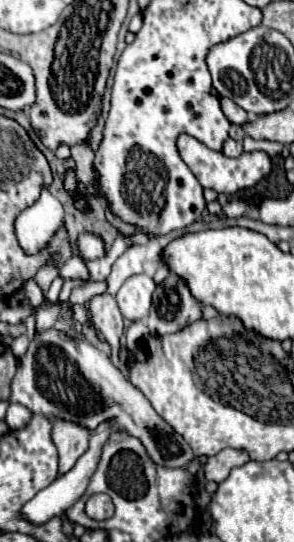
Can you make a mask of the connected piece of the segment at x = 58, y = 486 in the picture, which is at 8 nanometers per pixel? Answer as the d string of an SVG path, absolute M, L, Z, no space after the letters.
M103 423L103 425L99 425L99 429L95 431L95 433L91 433L91 441L89 441L89 451L77 461L77 465L69 471L69 473L65 473L65 475L59 475L49 487L45 487L43 491L39 491L29 503L25 503L25 507L21 509L21 515L25 517L25 519L29 519L31 523L35 523L35 525L41 525L41 523L45 523L45 521L49 521L51 517L55 517L55 515L61 515L63 511L67 511L83 493L85 493L85 489L87 489L87 483L89 483L89 479L91 479L91 475L93 475L93 471L95 471L95 467L97 467L97 461L99 461L99 455L101 455L101 447L103 447L103 443L107 441L107 437L111 435L111 429L109 429L109 423Z

